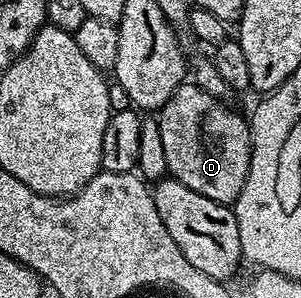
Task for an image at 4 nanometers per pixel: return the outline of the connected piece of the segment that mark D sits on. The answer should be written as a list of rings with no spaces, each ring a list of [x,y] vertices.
[[[183,84],[167,100],[167,104],[159,111],[161,135],[163,136],[163,152],[167,155],[169,174],[178,178],[187,188],[199,192],[199,196],[207,196],[207,200],[215,200],[232,204],[237,201],[239,192],[247,180],[249,171],[249,123],[240,118],[235,111],[215,95],[209,95],[203,88],[194,84]]]

